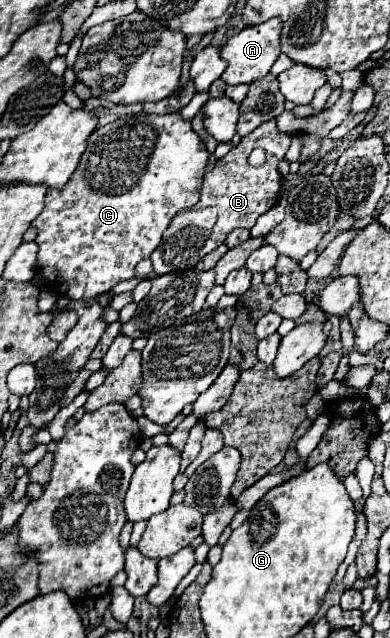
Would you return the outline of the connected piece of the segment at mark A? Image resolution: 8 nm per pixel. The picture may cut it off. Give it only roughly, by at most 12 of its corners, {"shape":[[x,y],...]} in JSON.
{"shape":[[281,18],[247,26],[221,50],[221,80],[251,84],[281,54]]}

